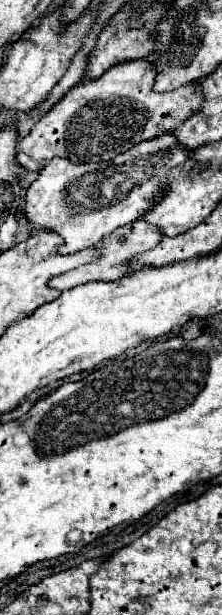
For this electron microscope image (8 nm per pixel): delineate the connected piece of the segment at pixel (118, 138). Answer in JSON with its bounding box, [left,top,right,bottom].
[16,60,204,172]

